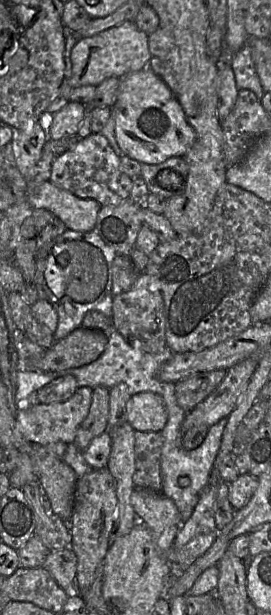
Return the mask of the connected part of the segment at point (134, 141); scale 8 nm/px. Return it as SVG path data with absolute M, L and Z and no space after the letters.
M149 66L121 78L112 110L118 145L126 156L140 163L156 165L170 157L183 157L196 140L181 104Z

